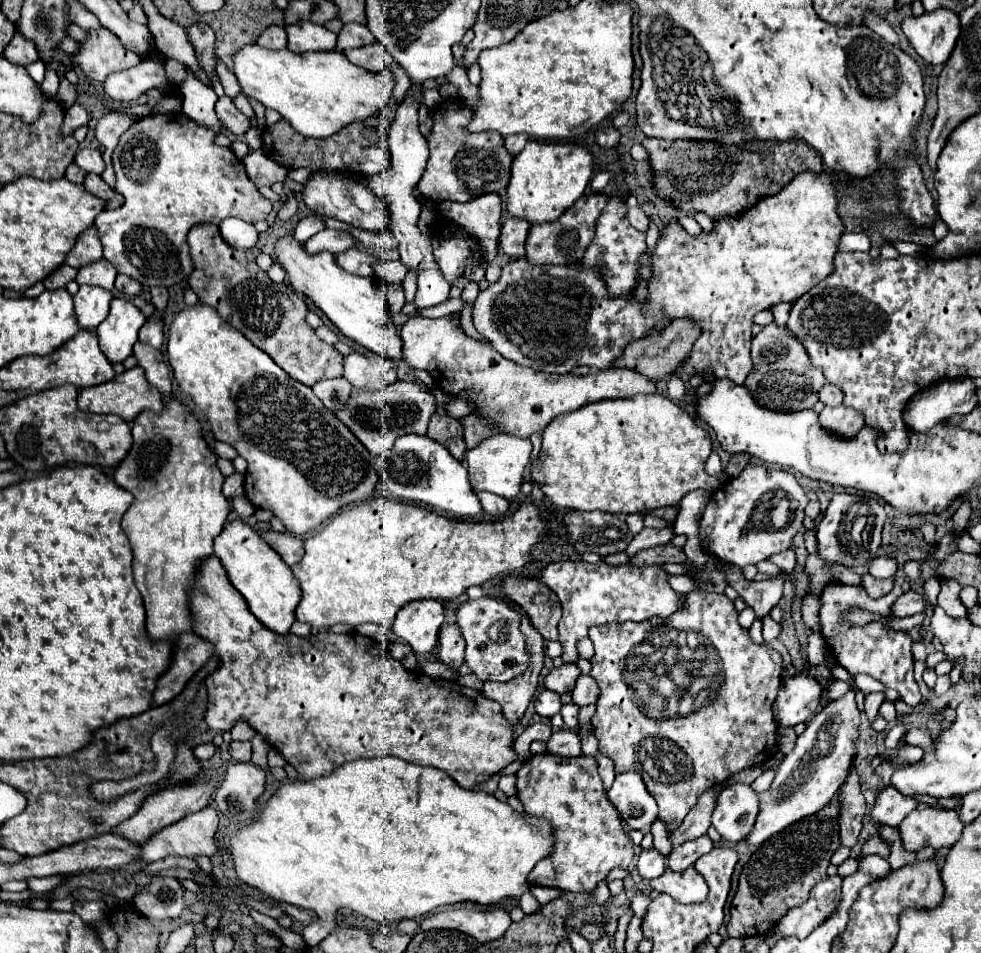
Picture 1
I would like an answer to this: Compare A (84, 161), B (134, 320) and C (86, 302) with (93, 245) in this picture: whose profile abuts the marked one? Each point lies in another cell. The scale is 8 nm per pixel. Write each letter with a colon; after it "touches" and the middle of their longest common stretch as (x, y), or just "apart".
A: apart
B: apart
C: apart

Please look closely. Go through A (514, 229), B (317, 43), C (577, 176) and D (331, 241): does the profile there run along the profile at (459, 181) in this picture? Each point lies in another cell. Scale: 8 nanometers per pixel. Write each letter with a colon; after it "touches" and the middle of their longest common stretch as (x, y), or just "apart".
A: apart
B: apart
C: touches (510, 172)
D: apart

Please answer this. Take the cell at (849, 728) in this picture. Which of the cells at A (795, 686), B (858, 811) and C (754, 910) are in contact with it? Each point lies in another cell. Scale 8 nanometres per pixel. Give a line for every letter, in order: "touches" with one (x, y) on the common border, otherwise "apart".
A: touches (813, 715)
B: touches (845, 781)
C: touches (798, 820)

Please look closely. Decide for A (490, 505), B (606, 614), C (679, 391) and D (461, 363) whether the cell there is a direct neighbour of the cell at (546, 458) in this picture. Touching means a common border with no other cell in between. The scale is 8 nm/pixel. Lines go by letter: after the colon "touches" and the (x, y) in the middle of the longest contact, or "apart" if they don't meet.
A: apart
B: apart
C: touches (673, 401)
D: touches (595, 401)

